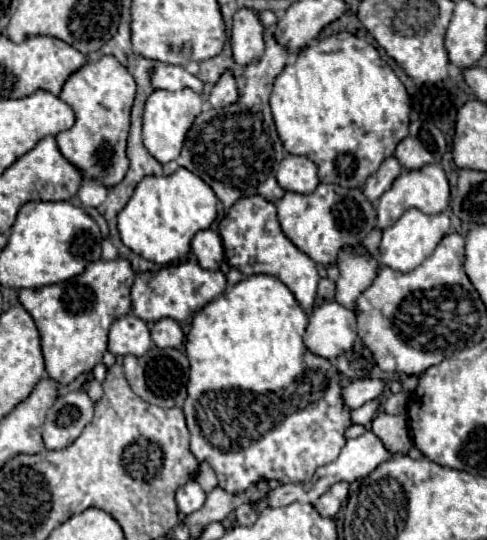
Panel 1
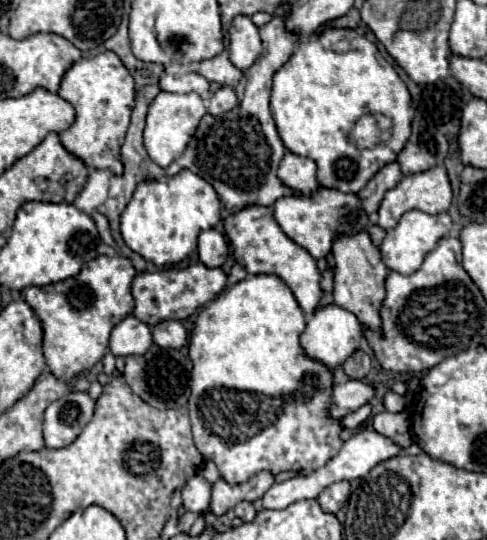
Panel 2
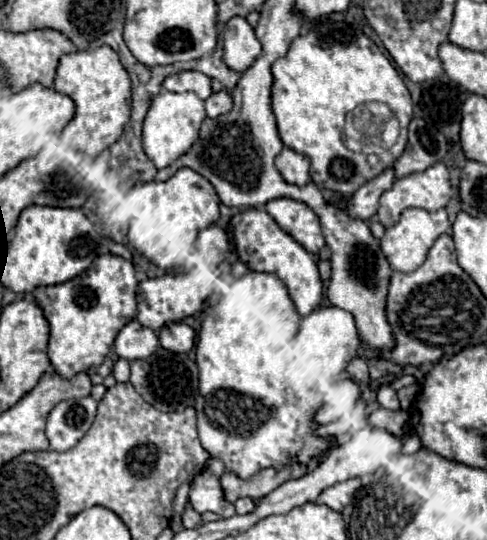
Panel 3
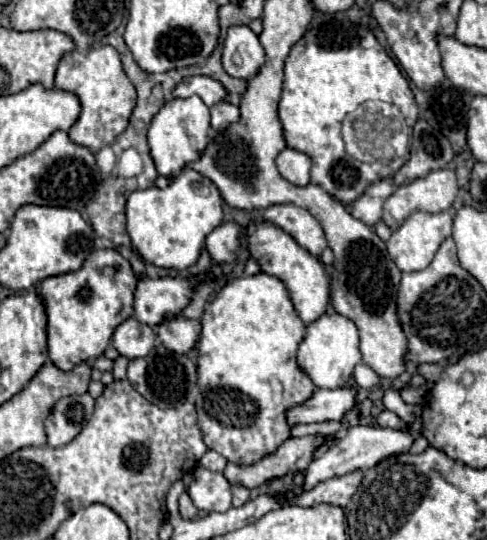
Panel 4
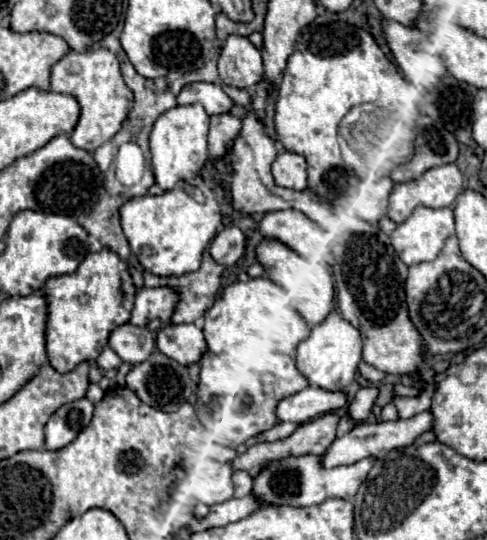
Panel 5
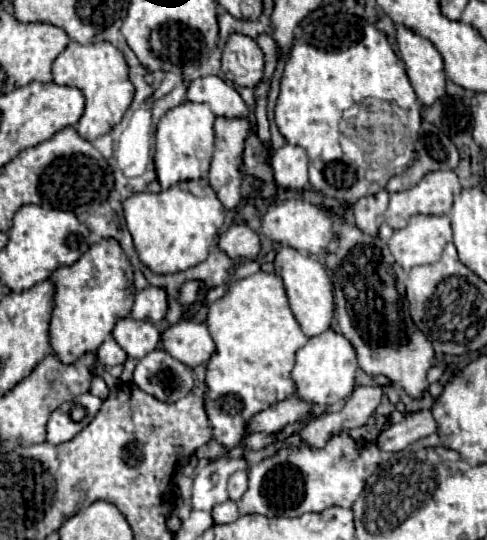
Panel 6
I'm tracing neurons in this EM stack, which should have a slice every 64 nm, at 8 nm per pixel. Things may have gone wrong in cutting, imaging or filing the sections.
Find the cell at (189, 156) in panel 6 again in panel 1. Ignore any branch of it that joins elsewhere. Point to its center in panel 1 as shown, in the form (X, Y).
(168, 116)

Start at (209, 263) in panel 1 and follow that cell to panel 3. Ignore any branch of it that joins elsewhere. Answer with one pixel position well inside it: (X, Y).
(213, 243)

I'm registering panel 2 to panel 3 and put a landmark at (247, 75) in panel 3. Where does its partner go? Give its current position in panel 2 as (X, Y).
(250, 78)

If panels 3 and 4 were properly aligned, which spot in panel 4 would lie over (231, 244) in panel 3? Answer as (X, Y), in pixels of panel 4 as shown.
(234, 246)

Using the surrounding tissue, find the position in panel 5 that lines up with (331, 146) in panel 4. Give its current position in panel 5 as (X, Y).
(328, 151)

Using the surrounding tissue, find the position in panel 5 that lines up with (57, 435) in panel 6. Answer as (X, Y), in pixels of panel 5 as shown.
(54, 440)

